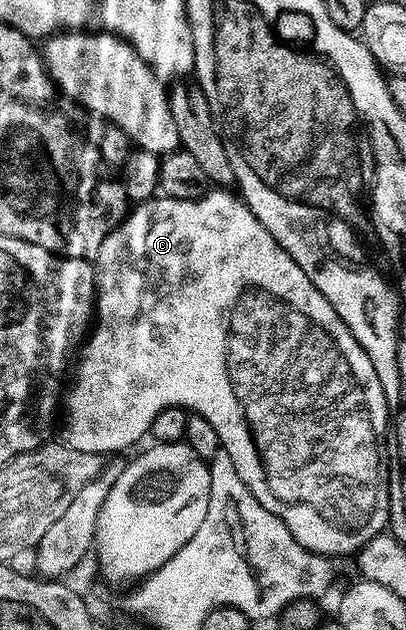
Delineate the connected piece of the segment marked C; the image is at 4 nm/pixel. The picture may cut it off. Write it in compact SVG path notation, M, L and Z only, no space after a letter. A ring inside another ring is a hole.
M213 187L194 198L154 196L140 202L120 225L109 232L107 239L103 239L103 247L99 247L95 258L95 324L91 336L80 350L75 365L77 378L74 381L72 378L67 393L67 404L63 409L63 443L75 451L108 455L120 449L129 449L141 436L144 438L159 411L167 407L198 413L207 419L207 423L211 423L211 427L215 427L222 450L231 455L231 463L235 463L235 471L239 471L239 479L243 479L247 491L251 491L251 495L255 495L255 499L259 499L259 503L267 507L271 515L284 523L287 531L291 531L302 547L330 559L345 557L348 553L356 555L368 541L386 532L389 525L389 404L383 383L379 383L379 375L367 351L363 351L355 335L351 335L347 323L339 319L335 307L327 303L323 291L319 291L319 287L307 279L303 267L299 267L299 263L287 255L271 231L267 231L267 227L255 219L240 196L236 192L229 192L233 191L225 187Z

